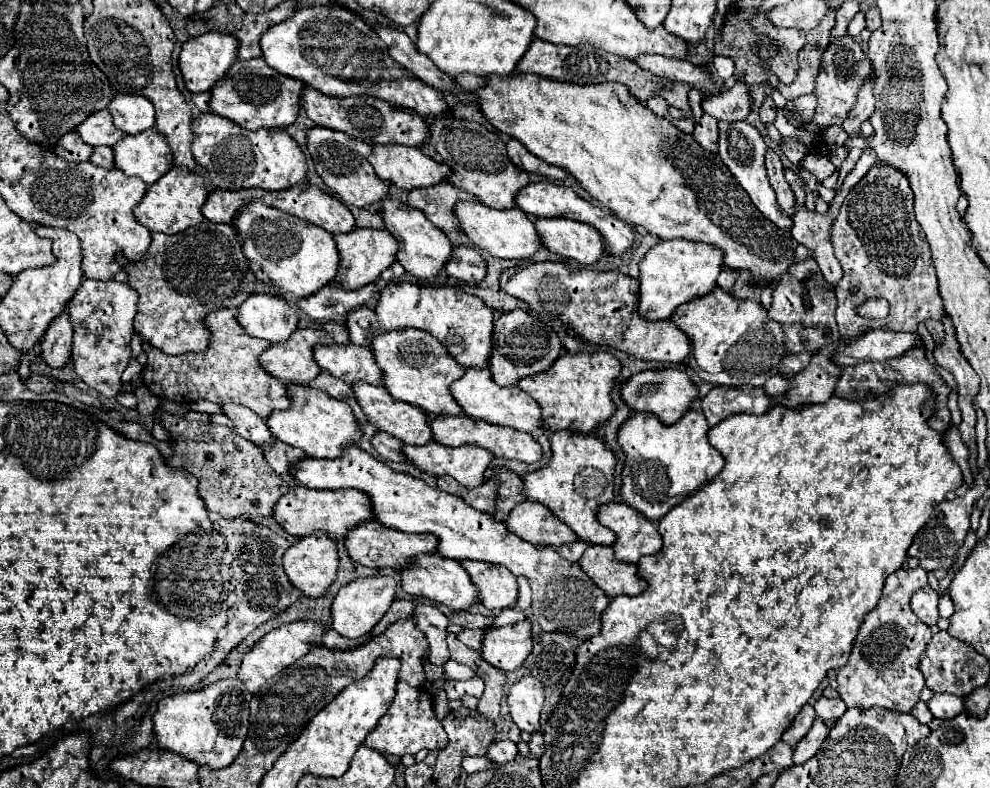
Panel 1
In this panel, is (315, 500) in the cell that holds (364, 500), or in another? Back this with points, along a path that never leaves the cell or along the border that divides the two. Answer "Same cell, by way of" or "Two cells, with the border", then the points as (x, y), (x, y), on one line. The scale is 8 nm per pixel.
Same cell, by way of (340, 498)

